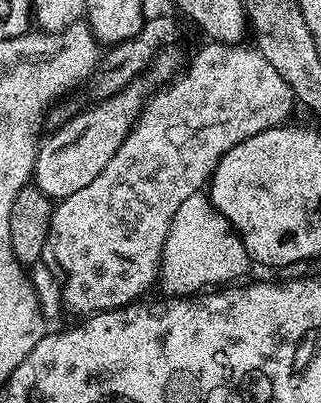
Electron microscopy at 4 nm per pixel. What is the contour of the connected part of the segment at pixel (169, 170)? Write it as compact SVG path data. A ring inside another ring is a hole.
M212 41L206 44L168 86L146 102L137 124L129 130L115 157L107 161L103 173L91 185L83 185L79 193L71 193L71 197L54 206L49 230L51 255L53 251L65 274L61 299L77 317L125 307L138 302L144 291L155 287L161 273L164 243L179 205L208 184L221 158L235 145L255 137L255 133L290 122L289 114L295 108L291 85L279 77L271 61L256 46Z

